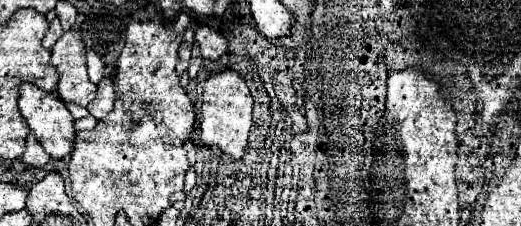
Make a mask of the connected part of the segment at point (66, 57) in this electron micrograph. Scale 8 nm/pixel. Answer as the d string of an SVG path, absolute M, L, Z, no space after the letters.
M67 31L51 49L51 63L57 67L61 81L57 95L65 103L87 107L97 93L97 85L87 77L85 43L77 31Z

